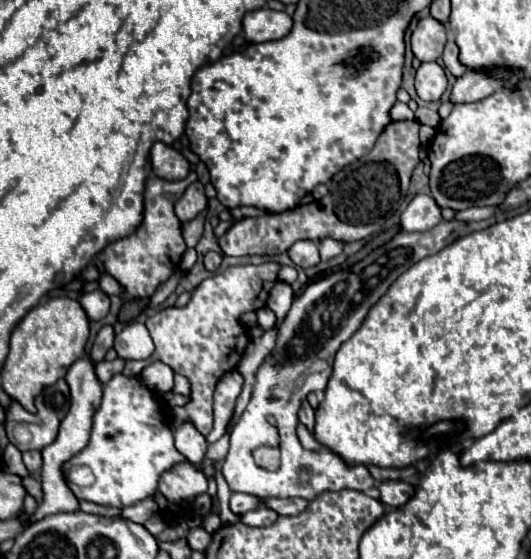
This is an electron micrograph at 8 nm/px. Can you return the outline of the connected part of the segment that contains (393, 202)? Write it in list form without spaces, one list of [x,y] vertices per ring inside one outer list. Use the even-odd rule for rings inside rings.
[[[391,122],[375,142],[375,148],[355,164],[343,168],[329,180],[329,192],[321,200],[301,204],[281,214],[263,214],[235,222],[221,238],[219,246],[227,256],[275,256],[283,254],[297,240],[335,238],[353,242],[377,234],[399,222],[409,178],[419,164],[419,124]]]

